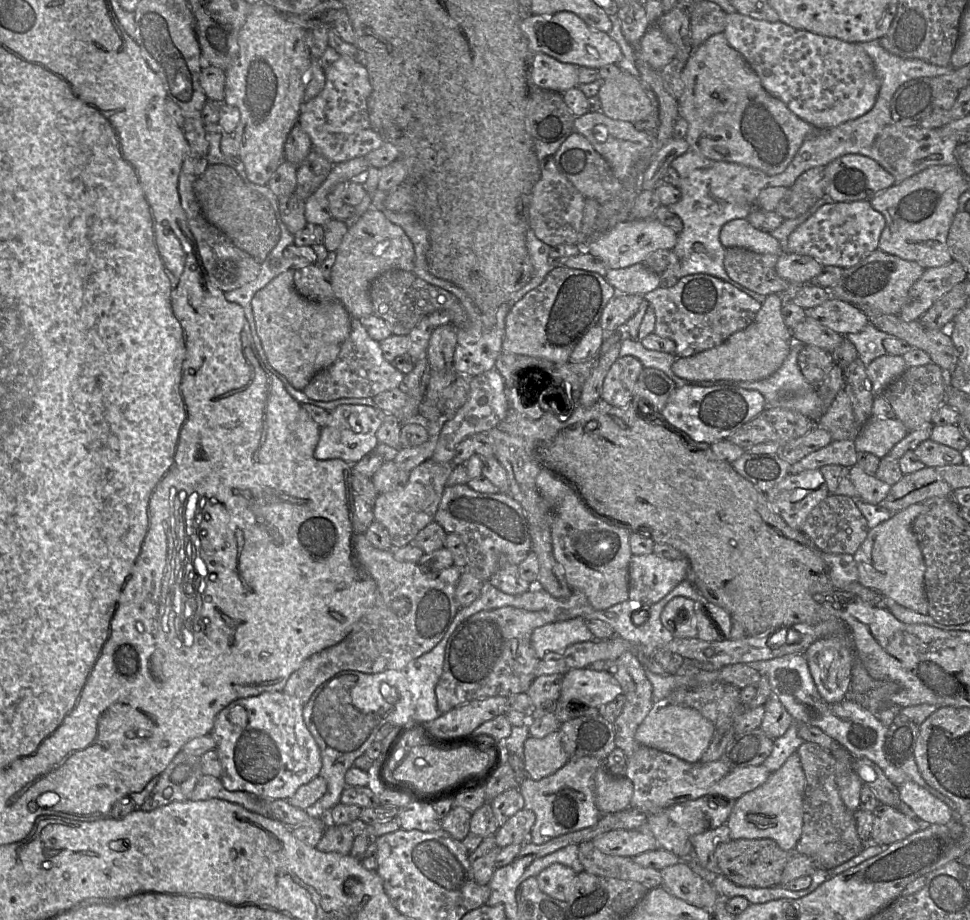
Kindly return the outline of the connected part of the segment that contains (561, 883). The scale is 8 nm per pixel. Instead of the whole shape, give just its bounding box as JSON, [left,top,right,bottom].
[535,863,576,901]

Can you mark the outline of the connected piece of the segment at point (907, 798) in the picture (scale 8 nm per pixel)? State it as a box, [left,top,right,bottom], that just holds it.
[898,782,953,824]

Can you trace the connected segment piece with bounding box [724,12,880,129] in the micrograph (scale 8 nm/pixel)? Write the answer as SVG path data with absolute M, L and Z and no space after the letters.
M739 12L727 14L724 34L730 46L737 50L756 72L764 89L817 129L835 127L859 118L870 111L876 102L880 82L875 74L872 59L858 43L798 30L781 21L754 19Z

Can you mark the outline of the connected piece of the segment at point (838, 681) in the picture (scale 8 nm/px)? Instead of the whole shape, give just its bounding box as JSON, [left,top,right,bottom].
[804,638,855,703]

